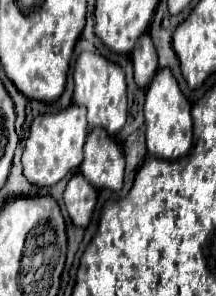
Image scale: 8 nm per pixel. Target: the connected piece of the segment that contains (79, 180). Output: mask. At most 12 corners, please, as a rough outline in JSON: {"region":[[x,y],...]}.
{"region":[[77,172],[65,188],[65,206],[75,226],[87,228],[97,190]]}

